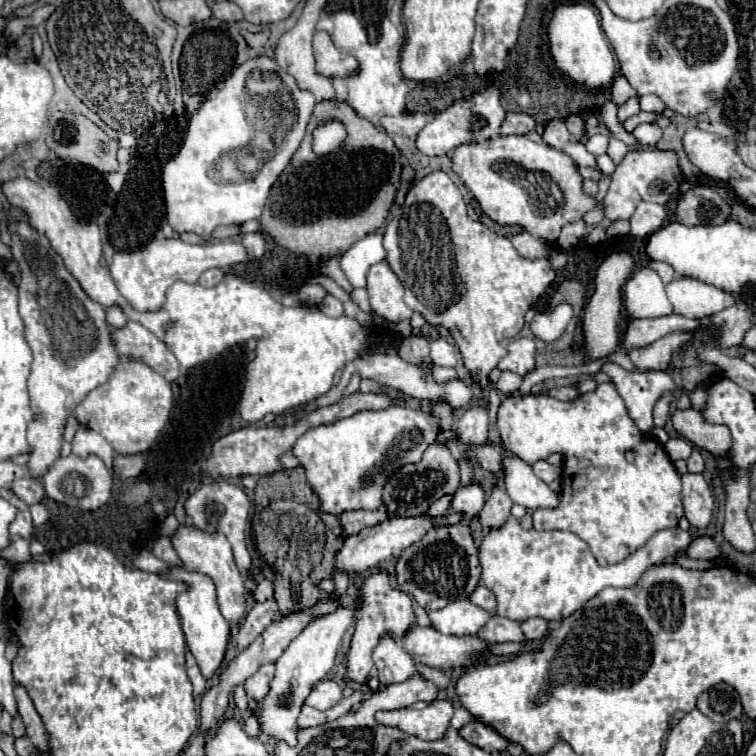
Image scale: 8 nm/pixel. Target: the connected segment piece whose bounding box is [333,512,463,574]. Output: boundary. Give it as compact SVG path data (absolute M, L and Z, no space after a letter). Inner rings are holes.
M447 512L447 514L435 516L435 518L429 518L429 516L421 514L421 516L407 516L407 518L391 518L391 520L383 522L383 524L367 526L359 534L345 536L343 546L335 554L333 574L339 574L339 572L347 572L347 574L351 574L351 572L365 572L367 568L373 568L373 566L381 564L389 556L397 556L401 550L405 550L411 544L415 544L417 540L421 540L431 528L453 526L453 524L459 524L461 520L463 520L461 512Z

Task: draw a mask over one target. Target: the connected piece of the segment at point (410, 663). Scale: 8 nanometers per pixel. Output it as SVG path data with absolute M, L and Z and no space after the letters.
M383 636L383 640L379 642L379 646L373 652L373 660L377 664L381 684L405 682L407 678L419 674L417 662L391 636Z

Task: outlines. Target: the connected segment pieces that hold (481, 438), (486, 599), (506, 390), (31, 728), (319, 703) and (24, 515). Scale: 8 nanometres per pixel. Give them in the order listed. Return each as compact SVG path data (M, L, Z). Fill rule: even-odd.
M471 408L455 424L455 432L463 446L477 448L487 442L487 426L489 426L487 412L481 408Z
M479 584L479 586L475 588L475 592L469 596L469 600L471 600L473 604L479 604L481 608L487 608L487 610L491 610L491 612L497 608L495 594L493 594L489 588L485 588L483 584Z
M503 372L501 378L497 380L495 388L497 388L501 394L509 396L509 394L515 394L515 392L519 390L521 382L523 382L523 378L521 378L519 374L515 374L515 372Z
M15 684L15 700L17 700L17 710L19 710L21 718L23 718L23 724L27 728L27 736L31 738L35 748L45 752L49 748L49 736L47 736L47 732L43 728L43 722L41 722L37 710L35 710L27 690L21 684Z
M321 680L313 686L311 694L305 698L307 706L313 706L317 710L329 710L343 698L343 690L333 680Z
M19 512L19 516L15 518L15 522L11 524L11 534L13 536L21 536L21 538L31 538L37 534L37 528L33 526L31 514L29 512Z

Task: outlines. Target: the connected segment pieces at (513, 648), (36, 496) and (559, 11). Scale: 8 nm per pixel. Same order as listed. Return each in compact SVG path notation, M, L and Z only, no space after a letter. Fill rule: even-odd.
M503 642L503 644L495 644L493 648L493 654L497 656L515 656L523 650L523 644L517 644L517 642Z
M25 476L21 480L15 480L11 488L29 506L31 504L39 504L39 502L45 500L45 488L43 488L43 482L41 480L31 480L29 476Z
M591 2L557 6L549 22L549 46L555 68L587 88L609 86L615 76L615 58L605 32L601 30L599 10Z

